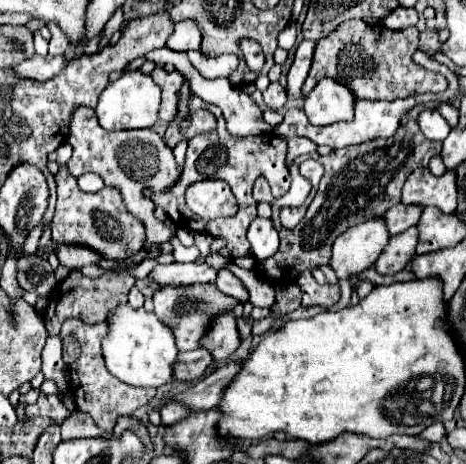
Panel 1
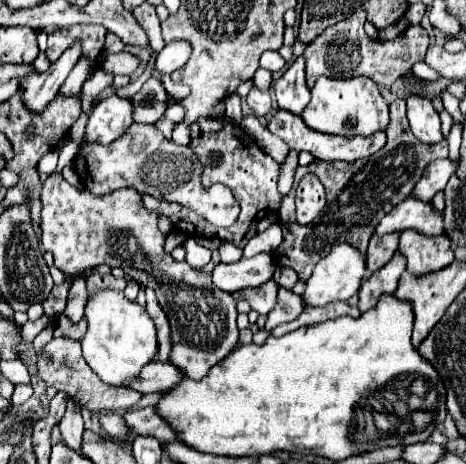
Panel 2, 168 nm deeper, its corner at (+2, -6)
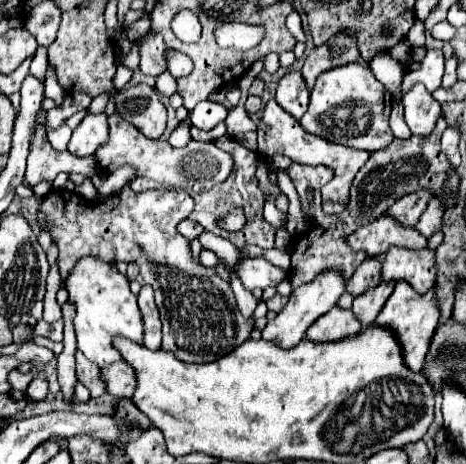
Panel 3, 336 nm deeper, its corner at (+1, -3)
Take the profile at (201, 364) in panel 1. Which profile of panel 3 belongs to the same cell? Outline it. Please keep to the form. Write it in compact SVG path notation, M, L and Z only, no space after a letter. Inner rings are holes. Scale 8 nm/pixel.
M111 364L103 368L103 376L107 380L107 392L119 398L131 398L137 388L135 370L129 364Z

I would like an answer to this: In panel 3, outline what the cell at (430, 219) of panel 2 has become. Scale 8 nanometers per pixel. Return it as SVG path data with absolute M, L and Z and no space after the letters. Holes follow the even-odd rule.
M379 216L375 222L359 228L347 238L347 244L353 250L365 250L367 256L381 256L389 246L407 246L407 248L425 248L427 238L417 232L413 226L403 226L393 216Z

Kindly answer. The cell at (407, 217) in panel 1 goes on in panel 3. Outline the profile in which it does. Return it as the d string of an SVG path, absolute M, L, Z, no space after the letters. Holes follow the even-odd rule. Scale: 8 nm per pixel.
M369 256L367 260L363 260L361 266L355 270L355 274L349 278L347 292L351 292L353 296L359 296L367 288L377 286L381 282L381 266L383 262L377 256Z

